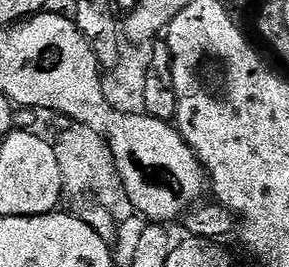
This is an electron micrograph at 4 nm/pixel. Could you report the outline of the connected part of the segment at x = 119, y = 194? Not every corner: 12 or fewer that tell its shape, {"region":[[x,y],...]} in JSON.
{"region":[[106,139],[55,140],[63,194],[96,194],[113,224],[136,214]]}

